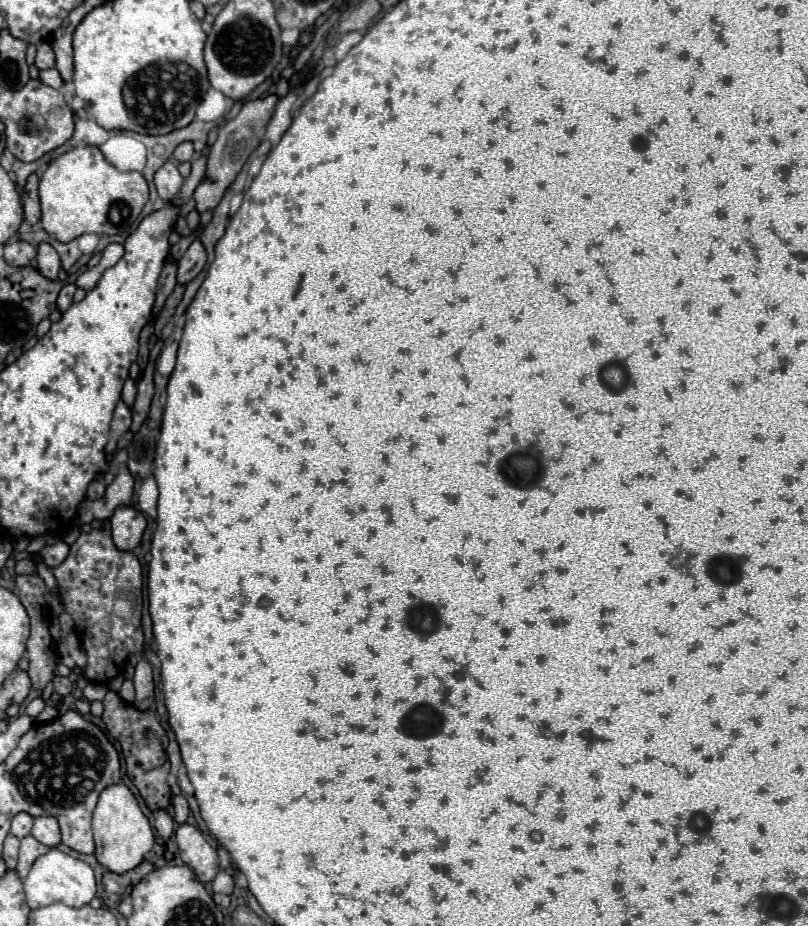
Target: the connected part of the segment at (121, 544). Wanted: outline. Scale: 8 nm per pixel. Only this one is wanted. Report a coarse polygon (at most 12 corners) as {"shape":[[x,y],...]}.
{"shape":[[120,506],[110,518],[118,550],[134,550],[146,518],[132,506]]}

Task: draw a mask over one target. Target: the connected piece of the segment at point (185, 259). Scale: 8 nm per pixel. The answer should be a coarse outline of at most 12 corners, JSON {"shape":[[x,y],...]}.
{"shape":[[196,240],[178,260],[178,284],[192,282],[206,266]]}

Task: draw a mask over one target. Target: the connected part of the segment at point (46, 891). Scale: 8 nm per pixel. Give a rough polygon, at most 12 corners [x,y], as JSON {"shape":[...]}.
{"shape":[[50,848],[24,880],[30,908],[82,908],[92,868]]}

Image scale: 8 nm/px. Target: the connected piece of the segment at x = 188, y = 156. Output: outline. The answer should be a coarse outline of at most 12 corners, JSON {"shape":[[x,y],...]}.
{"shape":[[190,142],[174,150],[172,158],[176,164],[190,162],[194,154]]}

